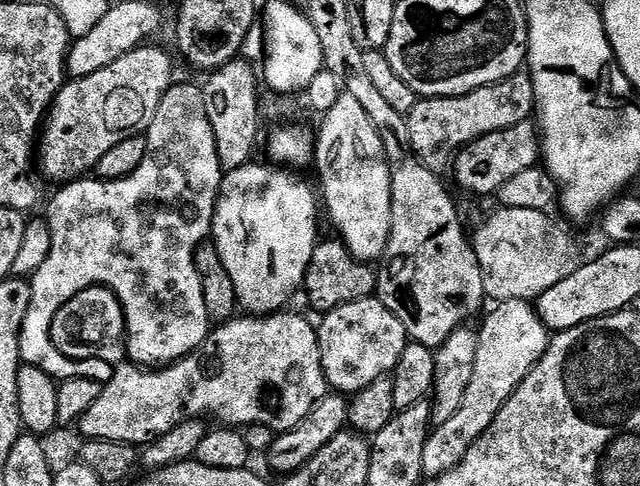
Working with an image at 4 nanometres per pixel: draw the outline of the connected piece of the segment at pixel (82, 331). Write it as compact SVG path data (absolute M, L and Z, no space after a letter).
M94 286L81 291L56 313L50 335L53 346L62 352L69 352L71 343L99 349L101 358L113 367L122 364L127 357L127 323L124 309L118 296L105 286Z

